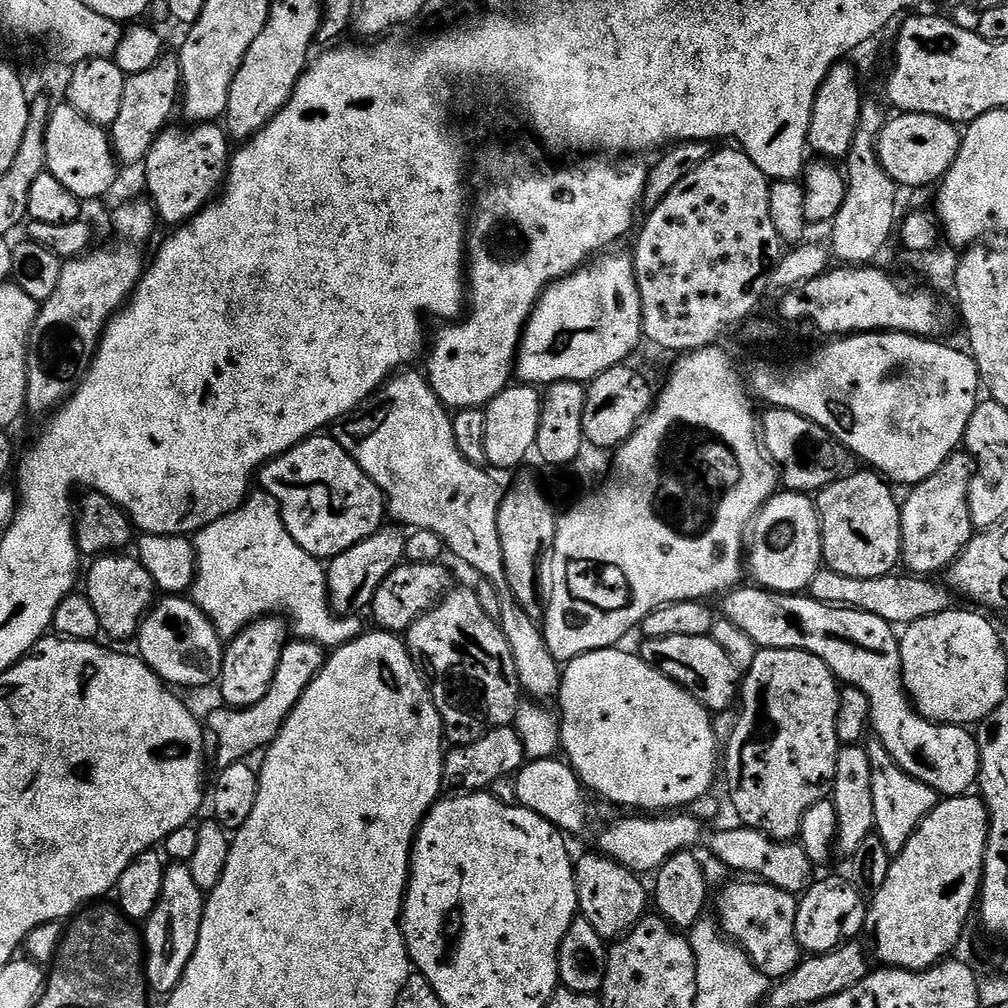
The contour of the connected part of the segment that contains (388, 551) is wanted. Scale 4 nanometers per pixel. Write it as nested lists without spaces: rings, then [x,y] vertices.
[[[381,527],[380,531],[367,536],[362,542],[350,546],[342,554],[333,556],[327,565],[328,602],[338,616],[355,616],[371,605],[378,586],[404,560],[405,533],[399,527]]]

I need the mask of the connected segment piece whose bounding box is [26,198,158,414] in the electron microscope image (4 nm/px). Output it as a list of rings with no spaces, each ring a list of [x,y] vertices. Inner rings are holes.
[[[141,198],[141,200],[134,201],[133,204],[126,205],[125,208],[116,208],[112,212],[112,228],[116,231],[116,241],[114,241],[113,244],[106,245],[105,248],[99,248],[99,246],[93,247],[91,250],[85,252],[83,256],[77,256],[75,260],[64,261],[62,278],[58,278],[58,290],[54,290],[54,294],[51,298],[43,301],[43,303],[39,305],[36,321],[32,327],[31,334],[28,336],[28,402],[26,408],[29,413],[51,413],[53,410],[59,408],[60,405],[76,391],[77,384],[84,379],[85,372],[87,372],[88,367],[92,365],[92,359],[96,357],[96,349],[100,347],[100,338],[104,335],[104,328],[108,324],[108,321],[124,307],[128,297],[132,295],[132,291],[136,288],[136,284],[140,281],[141,276],[144,275],[146,256],[144,260],[144,252],[140,247],[151,238],[152,231],[155,230],[156,224],[158,225],[156,209],[152,207],[147,199]]]

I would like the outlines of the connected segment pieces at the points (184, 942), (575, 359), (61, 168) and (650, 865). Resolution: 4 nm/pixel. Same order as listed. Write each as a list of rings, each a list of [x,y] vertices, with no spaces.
[[[172,862],[165,867],[162,878],[162,898],[158,898],[158,906],[154,906],[154,910],[149,914],[142,928],[148,987],[153,993],[170,994],[178,986],[198,946],[205,899],[206,893],[195,884],[194,874],[190,874],[187,864]]]
[[[616,250],[599,253],[581,268],[552,281],[544,289],[524,326],[514,374],[519,383],[529,386],[548,387],[566,380],[586,384],[598,374],[625,363],[642,339],[641,295],[638,294],[631,255],[626,252],[618,254]]]
[[[60,102],[53,107],[48,125],[46,126],[46,162],[47,171],[70,194],[74,194],[82,202],[96,202],[112,188],[116,180],[118,161],[116,153],[112,150],[109,133],[103,127],[78,114],[66,102]]]
[[[628,814],[625,820],[616,820],[600,836],[599,851],[612,860],[618,861],[623,868],[628,868],[637,874],[655,873],[675,852],[695,849],[700,840],[701,821],[696,820],[691,814],[672,814],[667,820],[664,814]]]

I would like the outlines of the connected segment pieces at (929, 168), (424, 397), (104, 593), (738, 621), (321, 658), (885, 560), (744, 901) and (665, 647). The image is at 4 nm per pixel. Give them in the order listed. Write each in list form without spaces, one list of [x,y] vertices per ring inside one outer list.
[[[906,112],[885,123],[876,143],[878,158],[897,186],[924,188],[943,180],[960,149],[962,132],[951,120],[943,120],[930,114]]]
[[[404,370],[385,380],[359,408],[355,408],[355,410],[350,413],[343,423],[337,422],[331,425],[330,435],[332,439],[340,442],[340,445],[356,459],[358,466],[362,466],[362,470],[366,475],[382,489],[387,511],[390,513],[391,519],[393,516],[393,518],[397,520],[393,520],[397,525],[405,526],[404,524],[409,524],[407,526],[409,529],[415,530],[421,528],[422,530],[430,530],[434,534],[438,534],[438,538],[449,553],[453,552],[466,567],[473,568],[473,570],[477,572],[475,574],[477,577],[490,581],[498,594],[498,610],[500,611],[498,623],[502,634],[506,634],[506,642],[510,642],[510,654],[514,654],[514,666],[518,670],[518,682],[520,683],[523,695],[536,702],[555,701],[560,695],[560,677],[562,675],[561,661],[556,660],[554,654],[550,654],[550,646],[546,646],[543,627],[520,605],[518,598],[514,598],[514,590],[510,590],[508,579],[506,578],[506,566],[502,562],[502,542],[498,542],[498,510],[500,509],[502,488],[499,488],[499,486],[484,473],[485,469],[481,467],[481,465],[471,464],[470,462],[466,462],[466,458],[462,458],[462,450],[458,450],[458,442],[454,442],[452,416],[450,415],[449,409],[441,404],[438,397],[434,394],[434,390],[429,386],[427,379],[425,379],[421,373],[419,376],[418,373],[412,371],[416,370]]]
[[[104,554],[93,559],[87,565],[88,588],[86,594],[98,614],[100,631],[106,637],[113,636],[116,640],[131,641],[144,621],[144,615],[150,611],[158,599],[158,589],[150,574],[143,568],[135,555]]]
[[[737,586],[723,597],[723,619],[734,622],[746,638],[756,643],[757,649],[773,648],[774,650],[806,650],[822,662],[834,675],[841,685],[862,690],[870,702],[871,731],[875,739],[890,750],[890,758],[906,770],[918,782],[930,786],[941,797],[962,796],[968,788],[977,783],[980,778],[980,747],[976,745],[976,737],[967,727],[959,724],[938,724],[927,720],[916,711],[913,703],[904,691],[904,675],[902,674],[902,658],[900,657],[900,636],[897,629],[887,624],[878,614],[866,614],[857,608],[838,608],[834,604],[823,604],[811,594],[793,594],[791,592],[769,592],[767,588]]]
[[[299,638],[289,639],[288,645],[282,650],[282,658],[278,662],[278,670],[266,690],[266,695],[254,706],[249,708],[229,708],[219,706],[208,716],[206,720],[206,732],[216,743],[216,765],[217,769],[225,768],[231,764],[247,761],[256,751],[267,749],[269,744],[282,730],[284,720],[298,704],[298,698],[310,686],[317,674],[322,670],[326,659],[326,649],[321,644],[312,640]]]
[[[875,470],[864,472],[849,471],[834,481],[830,486],[821,488],[815,493],[814,503],[820,516],[820,541],[824,547],[823,563],[838,574],[846,574],[850,578],[878,578],[897,571],[902,560],[900,543],[900,509],[898,496],[892,493],[893,485],[881,473]]]
[[[736,878],[733,884],[725,883],[717,892],[720,893],[714,896],[714,916],[720,931],[748,955],[748,960],[754,962],[769,981],[779,982],[789,976],[802,959],[802,949],[796,937],[797,893],[752,878]]]
[[[711,635],[645,639],[643,643],[638,648],[641,658],[654,666],[654,670],[666,674],[666,678],[686,689],[709,712],[724,714],[731,704],[733,707],[738,696],[738,669],[734,662],[730,662],[730,654],[726,654]]]

